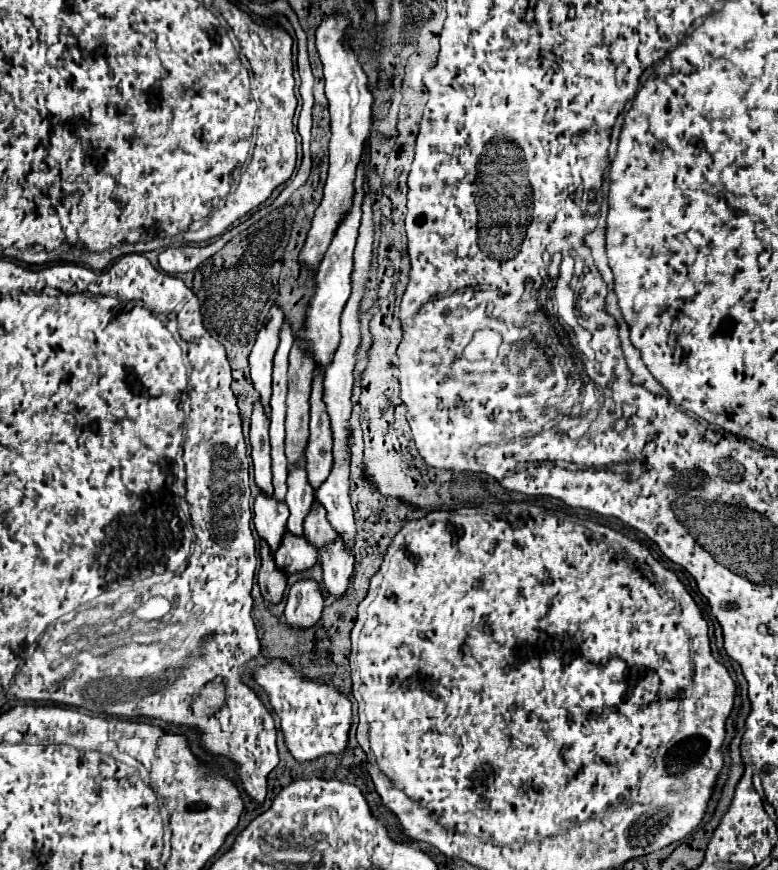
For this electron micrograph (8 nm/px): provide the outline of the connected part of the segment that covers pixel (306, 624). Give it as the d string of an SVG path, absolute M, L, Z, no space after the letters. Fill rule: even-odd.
M298 580L288 590L288 604L284 618L288 626L310 628L320 620L324 608L324 594L316 580Z

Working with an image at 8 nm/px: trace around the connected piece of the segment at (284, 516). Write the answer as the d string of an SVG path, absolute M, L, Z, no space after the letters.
M260 492L254 500L254 526L264 538L272 552L280 544L280 534L286 530L286 520L288 520L288 506L286 502L280 502L264 492Z

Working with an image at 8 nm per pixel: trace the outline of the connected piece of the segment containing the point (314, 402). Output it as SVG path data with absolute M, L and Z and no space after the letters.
M314 370L310 396L310 440L306 446L306 470L314 490L324 482L332 470L332 428L324 404L324 370Z

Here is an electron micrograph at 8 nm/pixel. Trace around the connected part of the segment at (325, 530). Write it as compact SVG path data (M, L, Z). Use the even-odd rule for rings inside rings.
M314 502L310 506L308 516L304 518L304 534L308 534L308 538L312 538L312 544L316 548L324 546L324 542L332 542L332 538L336 538L336 530L332 530L332 524L326 518L326 510L320 502Z

